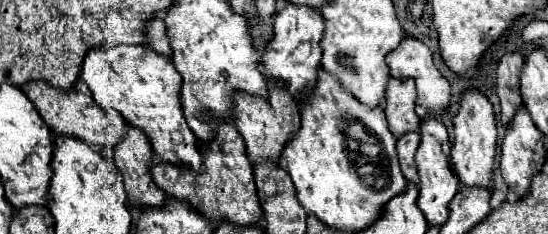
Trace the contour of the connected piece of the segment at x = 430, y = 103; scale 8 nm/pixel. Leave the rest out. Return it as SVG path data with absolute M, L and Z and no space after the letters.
M406 36L406 38L402 40L402 44L400 44L394 52L390 52L390 54L386 56L386 62L388 62L388 66L390 66L392 78L396 78L396 80L408 80L408 78L412 78L412 80L416 82L416 90L418 90L416 114L418 114L420 120L424 120L426 114L438 116L438 114L444 114L444 112L448 110L448 106L450 106L450 84L442 78L442 74L440 74L438 68L434 66L432 54L430 54L430 50L428 50L426 44L418 42L416 38Z

